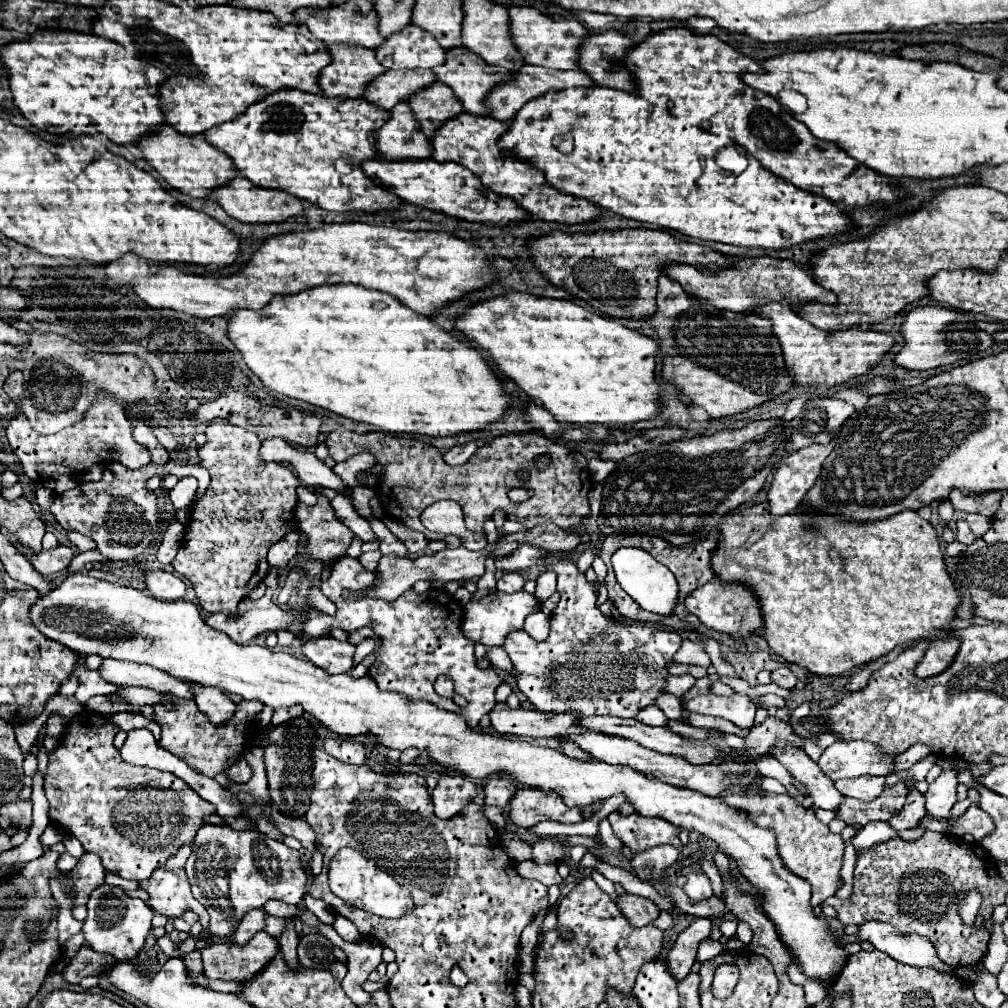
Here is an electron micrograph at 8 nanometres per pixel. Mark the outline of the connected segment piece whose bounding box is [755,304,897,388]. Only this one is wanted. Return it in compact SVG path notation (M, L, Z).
M767 304L761 310L755 310L759 316L767 316L773 322L773 332L781 342L785 364L795 380L795 384L803 386L827 386L833 388L837 384L845 384L857 376L869 374L881 358L891 352L897 340L891 334L849 328L843 332L825 332L811 322L803 320L791 306L787 304Z

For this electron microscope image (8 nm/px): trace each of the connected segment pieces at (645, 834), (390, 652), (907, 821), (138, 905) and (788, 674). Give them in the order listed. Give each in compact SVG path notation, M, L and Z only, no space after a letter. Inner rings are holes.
M619 812L609 814L607 818L615 836L631 848L631 852L641 852L643 848L653 848L659 844L671 844L677 850L683 848L679 840L679 830L673 824L665 824L665 820L645 820L643 816L631 814L621 816Z
M341 556L331 564L331 574L327 580L321 582L321 592L337 606L337 612L333 616L325 616L315 612L309 606L303 606L301 616L301 630L299 636L303 640L313 640L327 636L335 628L343 628L345 632L355 632L359 628L373 628L373 632L383 640L383 646L379 654L375 656L375 662L369 666L367 674L377 682L381 690L397 690L409 698L415 700L427 700L431 704L455 709L457 714L467 718L467 724L475 728L481 720L481 716L489 714L495 700L495 690L503 682L499 674L493 668L479 668L477 660L473 656L473 646L465 636L461 636L461 620L463 620L463 606L461 602L445 592L445 590L427 590L427 592L415 592L413 588L405 594L401 594L393 604L385 602L381 598L353 598L347 600L343 594L345 590L351 594L367 594L375 584L377 572L369 572L361 566L357 558ZM439 674L449 674L455 682L455 692L461 694L467 705L459 708L451 698L437 696L433 690L433 682Z
M911 790L909 796L907 796L905 808L903 808L901 812L897 812L897 816L893 816L893 818L889 820L889 824L891 824L891 828L895 828L895 830L917 828L917 826L919 826L919 820L921 820L925 814L927 814L927 810L925 810L925 798L923 798L919 792Z
M103 884L91 892L87 910L89 916L83 922L83 934L93 950L111 954L115 960L135 960L139 956L149 936L153 918L153 910L143 900L129 898L119 886Z
M781 666L781 668L777 668L775 672L771 672L771 676L773 676L773 682L777 684L777 686L781 686L781 688L787 688L787 690L791 690L791 688L795 688L795 684L797 684L797 676L787 668L787 666Z

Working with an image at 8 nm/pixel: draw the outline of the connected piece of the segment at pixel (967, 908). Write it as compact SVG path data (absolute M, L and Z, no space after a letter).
M971 888L971 890L965 892L963 900L959 902L959 916L961 916L961 920L963 920L965 926L973 926L977 914L979 914L981 898L983 898L983 896L981 896L975 888Z

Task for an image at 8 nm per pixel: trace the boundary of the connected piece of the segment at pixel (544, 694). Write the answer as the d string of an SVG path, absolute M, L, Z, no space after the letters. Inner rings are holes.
M545 556L545 562L557 574L557 592L561 594L561 602L551 614L551 632L543 642L535 642L527 636L525 630L513 632L509 640L505 640L503 648L515 664L515 680L519 690L529 698L529 702L539 712L569 712L575 716L583 714L613 714L619 718L631 718L641 708L655 702L659 694L663 694L661 686L665 682L667 664L673 660L673 654L681 646L681 636L677 631L649 628L645 624L621 624L615 618L605 618L601 610L595 606L597 594L593 592L593 584L585 580L571 558L553 558ZM617 646L639 646L639 654L619 654Z

